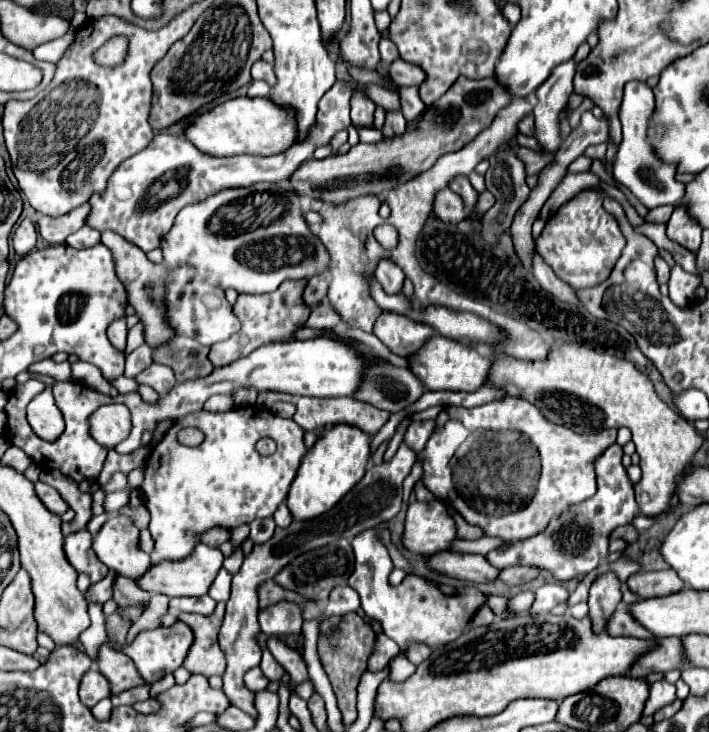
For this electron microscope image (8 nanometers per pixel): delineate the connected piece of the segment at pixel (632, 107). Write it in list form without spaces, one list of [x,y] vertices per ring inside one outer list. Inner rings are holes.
[[[629,82],[625,86],[623,104],[619,110],[619,118],[623,124],[623,140],[613,162],[615,178],[621,184],[625,184],[649,210],[663,204],[677,204],[685,194],[685,184],[675,180],[675,168],[663,164],[647,142],[647,130],[651,122],[649,118],[653,116],[653,110],[655,110],[653,90],[645,82]]]

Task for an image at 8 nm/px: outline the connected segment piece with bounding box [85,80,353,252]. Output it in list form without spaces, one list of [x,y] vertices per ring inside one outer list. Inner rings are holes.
[[[337,80],[331,90],[321,98],[319,102],[319,112],[317,112],[317,124],[311,128],[311,134],[307,136],[305,142],[293,144],[289,150],[275,154],[275,156],[229,156],[229,158],[215,158],[209,154],[199,152],[191,142],[185,142],[181,136],[173,134],[163,134],[157,132],[153,136],[153,142],[141,150],[139,154],[123,160],[117,170],[111,174],[107,182],[107,190],[101,194],[93,194],[89,198],[89,218],[85,220],[87,226],[105,232],[113,230],[121,234],[127,242],[133,242],[137,248],[143,252],[155,250],[159,246],[161,236],[173,226],[175,216],[179,214],[181,208],[193,202],[201,202],[207,196],[225,190],[225,188],[241,188],[241,186],[253,186],[257,182],[283,182],[289,180],[291,174],[301,166],[301,162],[313,158],[315,148],[329,144],[331,136],[339,130],[345,130],[351,126],[349,118],[349,98],[351,98],[353,86],[349,82]],[[165,174],[177,174],[177,196],[169,200],[161,200],[159,192],[167,184],[161,178]]]

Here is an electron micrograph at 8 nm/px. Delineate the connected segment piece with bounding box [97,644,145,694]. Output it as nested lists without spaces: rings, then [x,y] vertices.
[[[103,644],[99,650],[97,668],[109,680],[113,694],[121,694],[129,688],[145,684],[141,674],[137,672],[133,660],[121,652],[111,650],[107,644]]]

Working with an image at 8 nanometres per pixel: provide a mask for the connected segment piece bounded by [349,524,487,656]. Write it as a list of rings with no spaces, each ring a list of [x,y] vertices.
[[[381,524],[375,530],[367,530],[353,540],[355,570],[349,578],[349,586],[357,590],[365,614],[377,620],[383,634],[399,644],[399,656],[407,656],[409,642],[421,642],[429,648],[437,648],[457,640],[459,634],[463,634],[463,630],[469,626],[477,610],[487,604],[487,596],[475,586],[459,586],[453,594],[445,594],[435,580],[419,574],[407,574],[403,584],[389,586],[388,577],[394,565],[388,549],[379,544],[377,530],[381,528],[387,528],[387,524]]]

